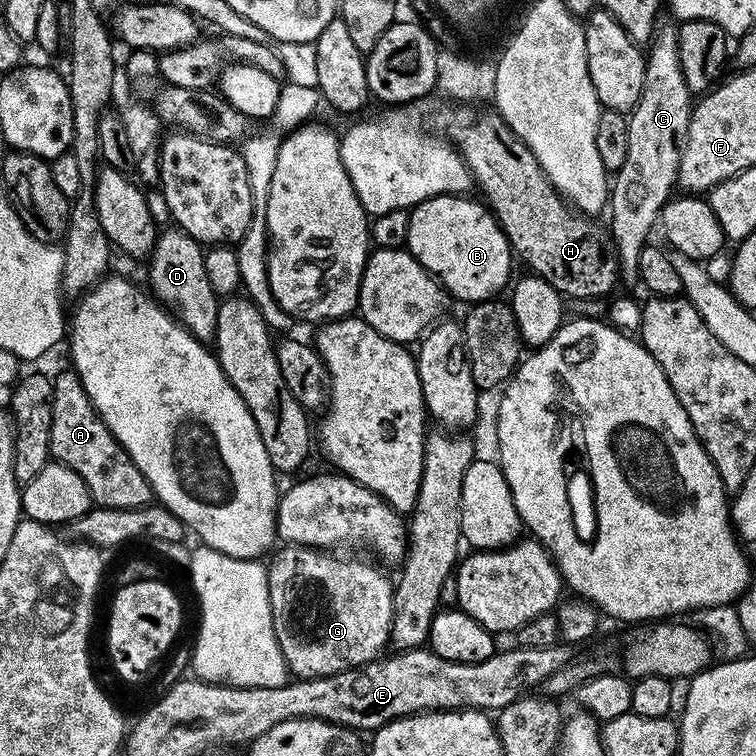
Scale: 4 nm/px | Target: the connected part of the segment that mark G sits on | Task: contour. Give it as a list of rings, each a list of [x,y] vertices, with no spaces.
[[[284,546],[281,547],[281,552],[277,551],[275,555],[271,557],[272,564],[269,563],[267,565],[268,569],[268,597],[270,598],[270,610],[272,611],[272,621],[274,622],[274,634],[278,638],[278,646],[282,650],[282,654],[286,658],[286,662],[288,663],[289,673],[293,677],[299,678],[301,680],[309,680],[310,678],[318,678],[319,676],[329,676],[330,674],[338,674],[342,670],[350,670],[351,668],[361,668],[363,664],[369,664],[370,661],[377,659],[389,647],[390,641],[388,639],[388,635],[390,634],[390,626],[392,625],[392,590],[394,587],[393,581],[390,579],[388,581],[388,576],[383,572],[385,569],[381,567],[379,563],[371,564],[368,560],[351,560],[348,556],[336,556],[340,554],[333,554],[328,550],[321,550],[319,548],[301,548],[299,546]]]

